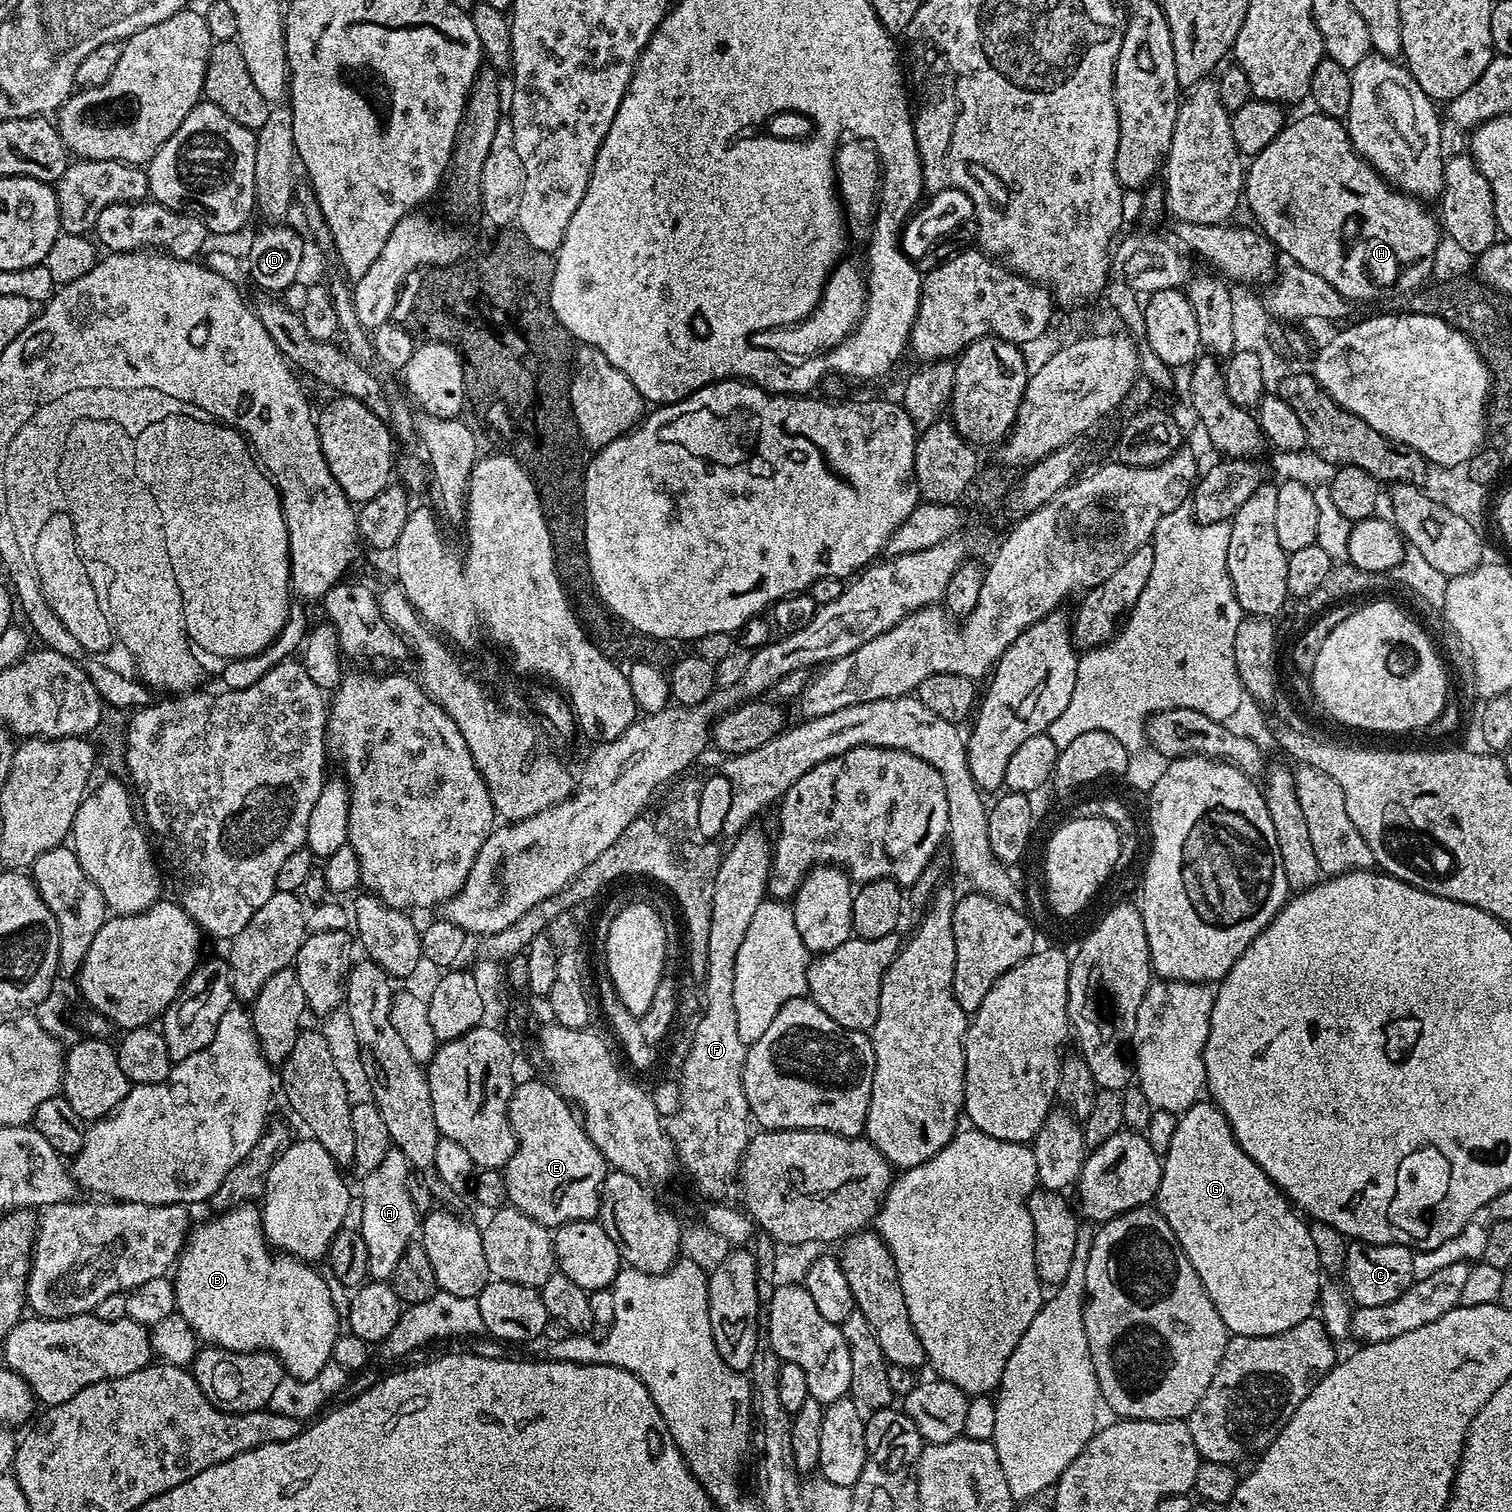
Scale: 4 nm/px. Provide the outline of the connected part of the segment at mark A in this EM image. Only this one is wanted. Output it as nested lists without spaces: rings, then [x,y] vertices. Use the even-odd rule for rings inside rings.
[[[395,1147],[388,1151],[386,1158],[382,1158],[382,1163],[372,1173],[363,1177],[364,1189],[361,1190],[360,1196],[358,1192],[358,1231],[366,1242],[368,1274],[373,1281],[391,1281],[398,1260],[417,1235],[418,1213],[414,1206],[414,1198],[410,1198],[409,1179],[410,1165],[406,1154],[399,1152]]]

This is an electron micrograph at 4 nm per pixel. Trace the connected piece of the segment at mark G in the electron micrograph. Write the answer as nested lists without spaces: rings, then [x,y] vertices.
[[[1197,1102],[1192,1108],[1186,1109],[1178,1116],[1169,1150],[1162,1157],[1164,1173],[1160,1179],[1160,1189],[1156,1192],[1154,1204],[1166,1218],[1166,1222],[1170,1222],[1170,1230],[1174,1230],[1186,1258],[1190,1258],[1190,1266],[1194,1266],[1198,1278],[1202,1278],[1202,1286],[1206,1286],[1206,1294],[1210,1294],[1229,1333],[1232,1336],[1273,1336],[1298,1326],[1298,1322],[1309,1319],[1317,1311],[1322,1283],[1320,1255],[1318,1250],[1314,1250],[1314,1238],[1310,1238],[1310,1227],[1305,1217],[1293,1207],[1288,1197],[1280,1191],[1279,1186],[1264,1173],[1262,1166],[1258,1166],[1258,1162],[1254,1162],[1254,1158],[1246,1154],[1246,1150],[1237,1142],[1232,1133],[1232,1127],[1229,1126],[1222,1110],[1217,1108],[1215,1103],[1204,1103]]]

